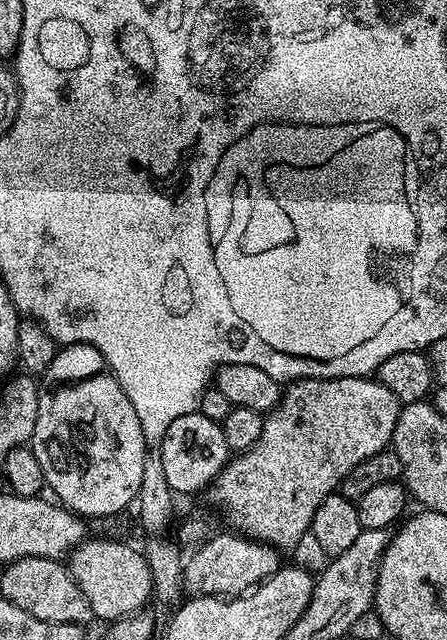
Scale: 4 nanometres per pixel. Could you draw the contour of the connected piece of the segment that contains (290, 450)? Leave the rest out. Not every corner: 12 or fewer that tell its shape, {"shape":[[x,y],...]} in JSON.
{"shape":[[377,378],[293,381],[209,489],[229,527],[307,539],[344,474],[387,451]]}

